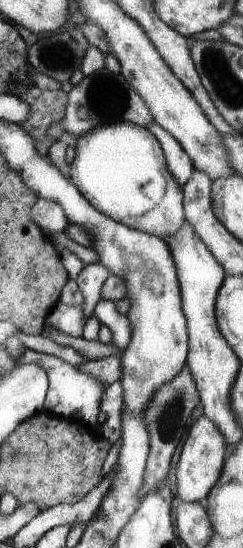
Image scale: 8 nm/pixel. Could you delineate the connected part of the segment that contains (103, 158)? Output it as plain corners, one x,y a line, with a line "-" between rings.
136,123
98,125
80,137
70,163
70,179
96,211
140,233
166,241
186,223
182,187
174,183
160,143

